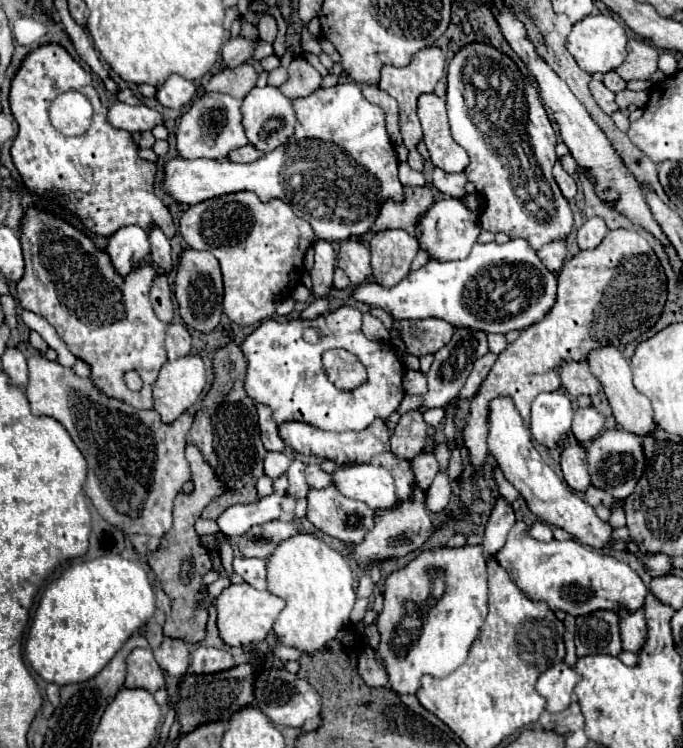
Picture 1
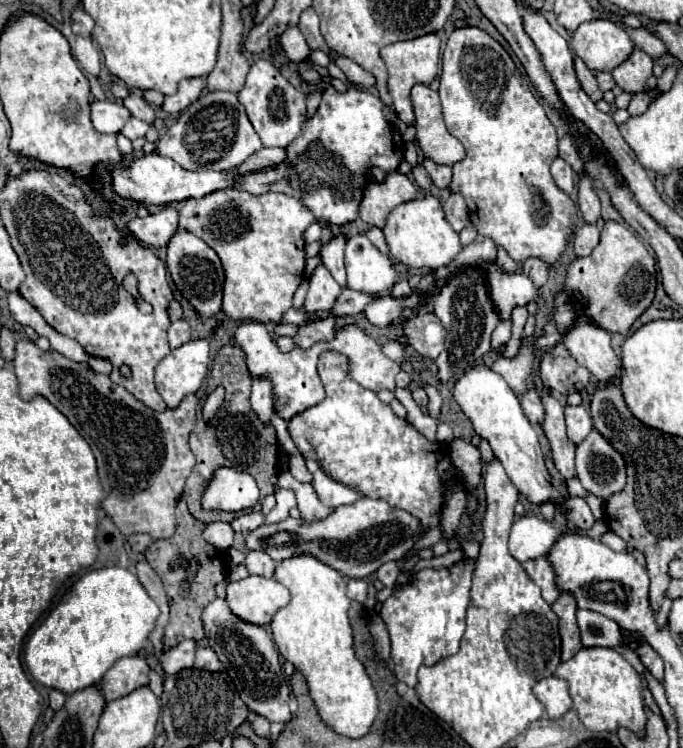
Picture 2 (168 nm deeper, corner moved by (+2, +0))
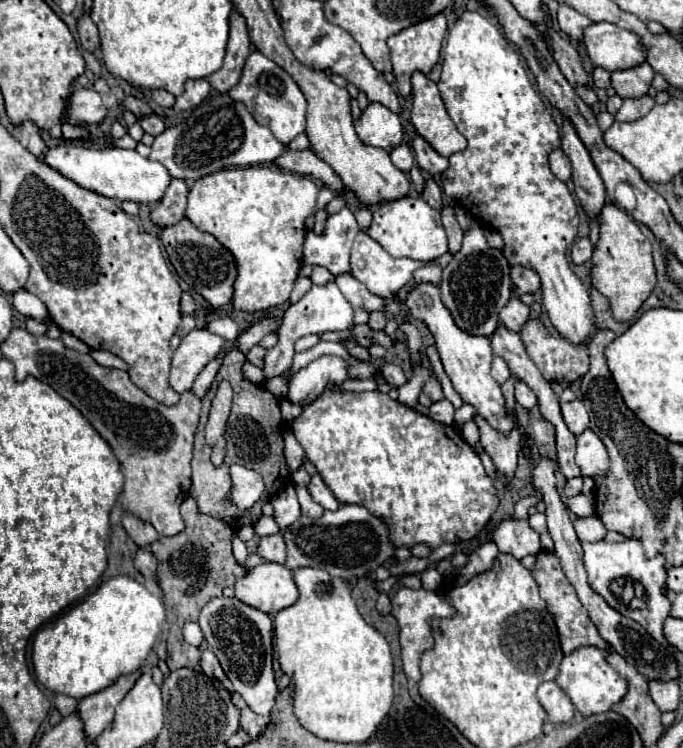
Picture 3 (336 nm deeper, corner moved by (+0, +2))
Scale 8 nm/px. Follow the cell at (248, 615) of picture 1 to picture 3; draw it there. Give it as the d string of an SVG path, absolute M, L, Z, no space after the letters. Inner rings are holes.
M262 563L254 567L248 575L236 581L234 593L242 603L266 613L276 613L298 601L294 575L280 563Z

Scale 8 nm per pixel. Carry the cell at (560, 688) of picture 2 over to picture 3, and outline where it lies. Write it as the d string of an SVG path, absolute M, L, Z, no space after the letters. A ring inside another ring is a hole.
M546 681L538 687L538 701L546 709L548 719L556 725L568 723L574 717L574 705L570 697L554 681Z

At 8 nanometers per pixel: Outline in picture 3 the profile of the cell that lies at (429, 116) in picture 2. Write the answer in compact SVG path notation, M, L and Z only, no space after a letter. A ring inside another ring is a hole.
M416 71L412 75L412 111L410 121L414 129L444 157L466 149L466 139L456 129L454 121L448 117L444 101L438 93L434 81L424 73Z

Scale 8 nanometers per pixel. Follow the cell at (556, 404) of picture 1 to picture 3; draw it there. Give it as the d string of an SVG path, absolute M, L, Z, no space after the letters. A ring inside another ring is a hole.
M516 379L516 383L514 383L514 395L516 395L516 403L520 403L526 409L532 409L536 405L534 391L520 379Z

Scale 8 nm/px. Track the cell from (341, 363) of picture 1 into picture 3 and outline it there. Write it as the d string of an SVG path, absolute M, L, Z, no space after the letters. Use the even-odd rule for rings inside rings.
M326 389L300 417L296 417L292 431L334 497L340 503L362 505L372 515L380 517L388 525L394 547L412 549L414 545L424 543L430 545L430 549L436 549L442 543L468 541L484 529L498 507L498 493L492 479L486 475L480 457L462 435L412 407L392 401L386 393L340 393Z

